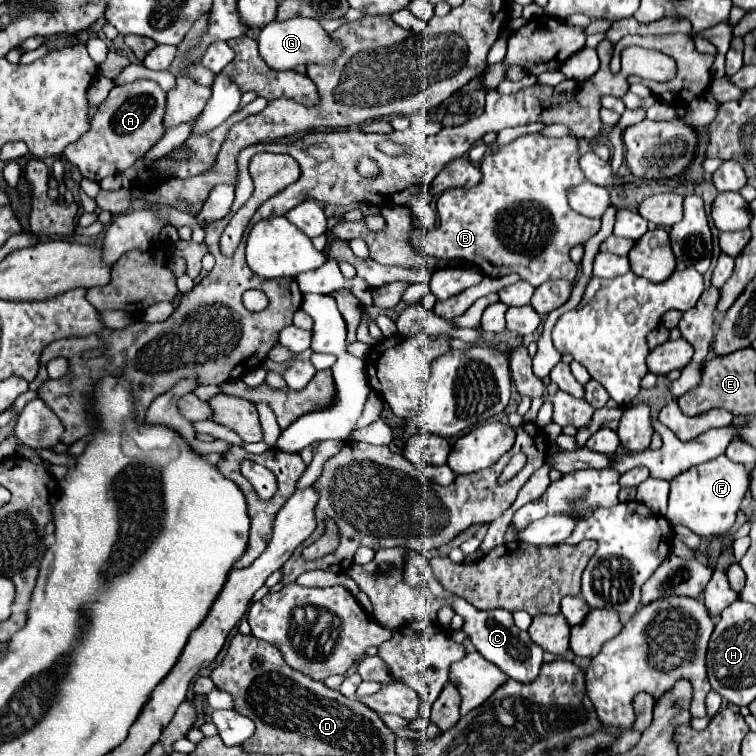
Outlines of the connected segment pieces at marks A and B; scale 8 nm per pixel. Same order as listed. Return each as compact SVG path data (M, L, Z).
M135 80L131 84L115 86L107 102L103 102L91 118L91 128L81 140L69 144L63 156L79 168L83 178L101 182L107 176L129 168L141 154L145 154L163 134L165 90L153 80Z
M529 134L529 136L521 136L517 138L515 142L511 142L509 146L503 146L499 150L493 150L493 152L487 152L481 160L481 170L483 170L483 182L479 188L473 188L473 190L463 190L463 188L455 188L455 190L449 190L449 196L447 196L447 190L439 196L437 200L437 212L439 212L439 228L435 230L423 230L423 228L417 228L411 236L413 244L429 258L451 258L451 260L467 260L471 264L475 264L485 276L493 276L493 278L501 278L501 276L507 276L507 274L519 274L523 280L531 282L535 288L541 286L545 280L569 280L573 282L577 278L577 264L569 258L569 250L579 244L579 242L587 242L601 226L601 220L593 220L593 218L587 218L587 216L581 216L577 212L571 210L571 206L567 204L567 188L569 186L575 186L575 184L581 184L585 180L585 176L581 174L579 170L579 152L577 152L577 140L573 138L545 138L541 134Z

